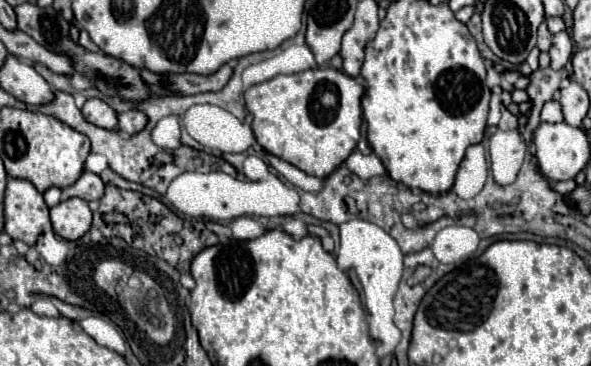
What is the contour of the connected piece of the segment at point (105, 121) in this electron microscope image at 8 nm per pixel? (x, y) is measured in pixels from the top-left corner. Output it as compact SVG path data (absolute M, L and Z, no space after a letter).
M89 98L85 102L85 106L81 108L81 112L87 122L91 122L99 128L107 128L107 130L117 128L117 112L99 98Z

